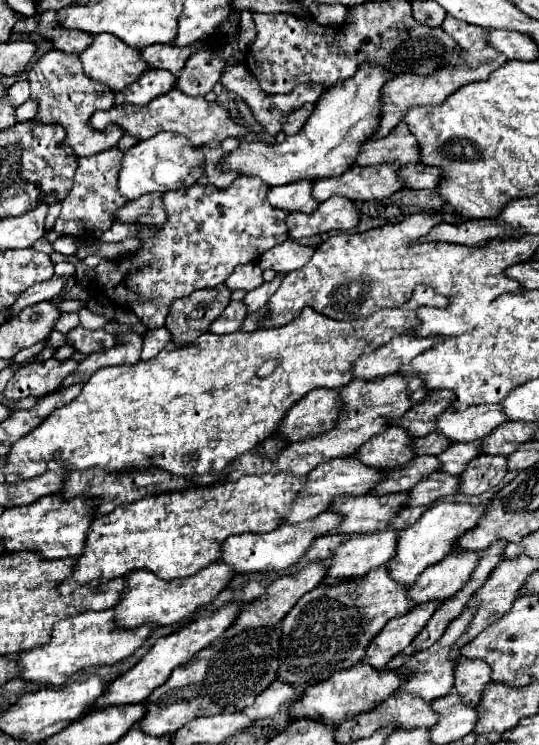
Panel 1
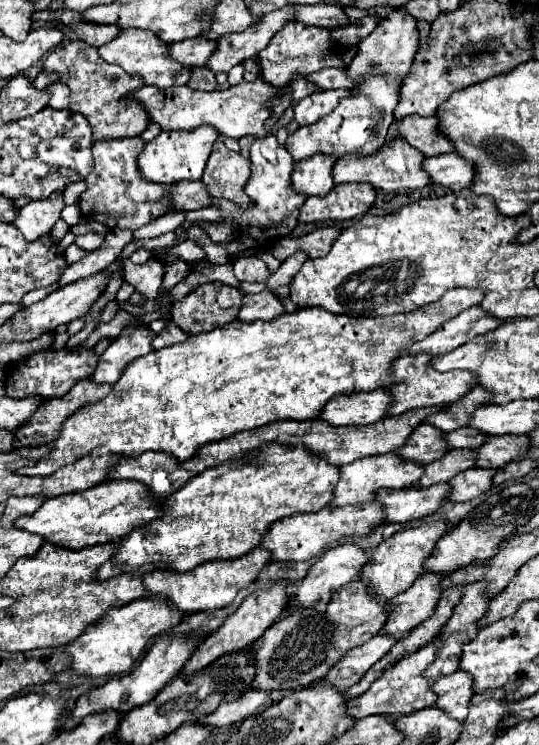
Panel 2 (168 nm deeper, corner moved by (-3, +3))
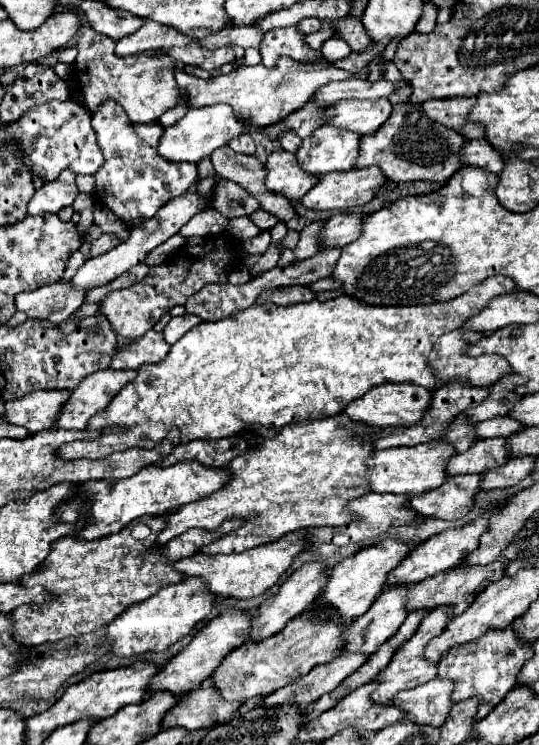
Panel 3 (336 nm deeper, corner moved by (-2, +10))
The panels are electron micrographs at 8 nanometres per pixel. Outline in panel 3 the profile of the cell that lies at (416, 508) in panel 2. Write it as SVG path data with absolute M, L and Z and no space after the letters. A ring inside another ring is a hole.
M454 475L440 489L410 497L412 509L424 517L446 521L462 519L474 507L474 497L480 491L478 485L482 479L482 475Z

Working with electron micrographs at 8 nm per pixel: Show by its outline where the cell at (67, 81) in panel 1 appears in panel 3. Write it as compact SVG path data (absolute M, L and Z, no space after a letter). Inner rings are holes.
M92 29L86 31L76 43L78 57L74 69L78 73L84 73L86 77L92 77L92 95L86 95L88 97L86 107L90 111L98 109L98 105L104 99L114 99L124 107L132 123L150 123L180 103L180 87L174 79L174 71L176 71L174 59L154 49L118 57L114 53L114 45L116 45L114 39L104 37L102 33Z

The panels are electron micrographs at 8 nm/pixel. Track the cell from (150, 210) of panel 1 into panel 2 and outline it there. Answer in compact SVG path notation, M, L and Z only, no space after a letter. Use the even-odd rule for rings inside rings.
M203 182L195 184L171 184L169 186L169 210L199 210L209 206L209 192L205 190Z

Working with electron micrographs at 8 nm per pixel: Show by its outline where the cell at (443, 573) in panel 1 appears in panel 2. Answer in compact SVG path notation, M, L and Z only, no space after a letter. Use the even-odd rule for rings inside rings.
M425 572L407 592L391 598L391 620L387 620L387 628L383 630L393 638L403 638L415 626L431 618L441 600L443 578L443 574Z

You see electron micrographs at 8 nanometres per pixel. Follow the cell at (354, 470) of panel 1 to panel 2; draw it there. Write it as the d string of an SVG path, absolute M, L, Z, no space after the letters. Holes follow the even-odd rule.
M391 454L359 458L355 462L339 468L341 478L339 478L339 482L333 490L333 498L331 498L329 506L337 508L337 506L367 502L367 496L371 496L371 492L377 492L379 488L405 488L405 486L409 488L409 486L415 486L415 480L419 480L421 470L423 470L423 466L407 464L407 460L399 460L397 456L391 456Z

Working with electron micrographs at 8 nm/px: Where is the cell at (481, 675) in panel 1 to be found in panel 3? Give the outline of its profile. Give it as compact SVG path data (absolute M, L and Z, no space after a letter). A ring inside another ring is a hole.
M432 679L424 685L398 693L390 705L404 711L406 719L416 725L442 727L442 721L446 721L446 713L452 707L450 681Z

